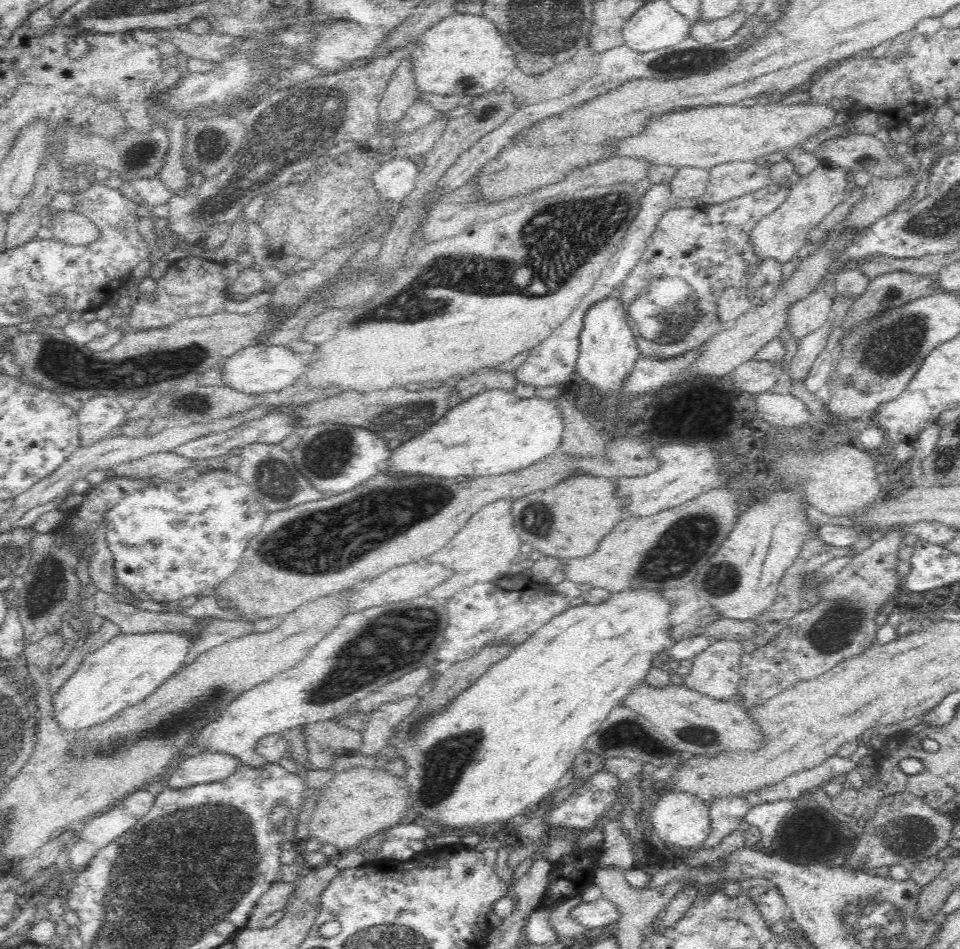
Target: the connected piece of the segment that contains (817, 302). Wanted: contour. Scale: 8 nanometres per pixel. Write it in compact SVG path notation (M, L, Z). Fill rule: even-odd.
M820 287L789 310L789 330L797 341L822 328L830 318L832 298Z

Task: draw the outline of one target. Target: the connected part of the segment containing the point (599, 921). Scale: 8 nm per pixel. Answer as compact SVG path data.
M600 898L594 902L582 903L571 908L569 912L570 918L578 924L588 929L600 928L617 922L620 913L616 909L616 905L610 900Z

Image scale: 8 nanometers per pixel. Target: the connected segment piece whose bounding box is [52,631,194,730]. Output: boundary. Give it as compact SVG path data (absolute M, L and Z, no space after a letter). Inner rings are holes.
M156 632L146 634L126 634L112 638L110 642L98 648L82 660L79 668L64 682L58 694L52 696L53 719L62 730L82 730L96 724L102 724L116 716L120 710L138 704L146 696L154 694L158 686L174 677L182 670L182 664L189 660L190 648L194 646L188 638L190 633Z

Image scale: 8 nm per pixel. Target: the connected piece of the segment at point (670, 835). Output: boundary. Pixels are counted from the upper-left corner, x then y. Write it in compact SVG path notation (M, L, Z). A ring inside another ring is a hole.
M686 791L661 792L653 803L650 819L655 836L658 836L668 849L686 848L693 850L704 844L712 830L709 803L693 794L688 794Z

